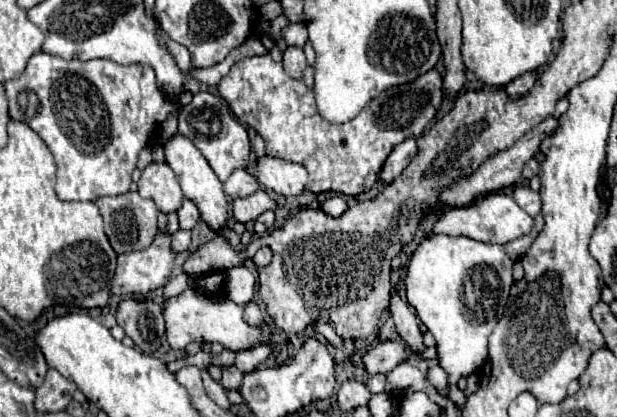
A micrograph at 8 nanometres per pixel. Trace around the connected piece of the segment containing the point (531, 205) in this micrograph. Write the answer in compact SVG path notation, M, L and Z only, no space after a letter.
M515 186L513 198L525 212L529 212L529 216L537 216L541 212L539 192L533 192L529 186Z

